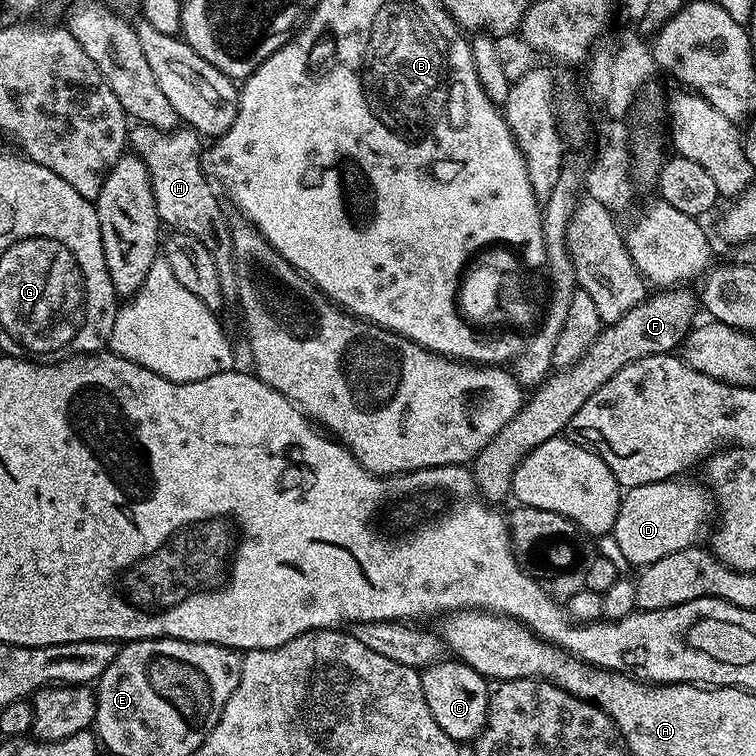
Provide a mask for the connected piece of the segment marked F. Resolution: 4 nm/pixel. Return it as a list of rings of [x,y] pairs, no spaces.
[[[688,286],[653,291],[634,310],[622,314],[616,324],[609,324],[601,331],[599,338],[568,368],[553,371],[544,383],[535,389],[536,392],[525,399],[523,407],[502,430],[498,430],[496,437],[476,455],[471,465],[472,475],[476,478],[476,485],[480,487],[480,494],[489,502],[509,499],[512,490],[512,475],[516,467],[542,442],[552,440],[567,429],[568,423],[582,410],[582,402],[594,394],[594,390],[601,388],[618,370],[630,366],[647,356],[663,356],[677,351],[676,347],[685,343],[686,337],[694,327],[698,312],[698,296]]]

